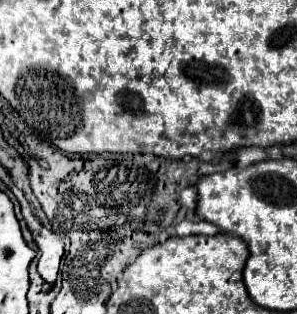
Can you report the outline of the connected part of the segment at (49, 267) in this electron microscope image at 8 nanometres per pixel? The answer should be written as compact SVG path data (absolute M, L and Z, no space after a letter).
M29 221L37 247L41 251L39 257L39 275L47 281L47 283L55 283L57 273L59 273L59 265L61 265L61 257L63 257L63 239L57 233L51 235L41 235L41 225L35 221Z

